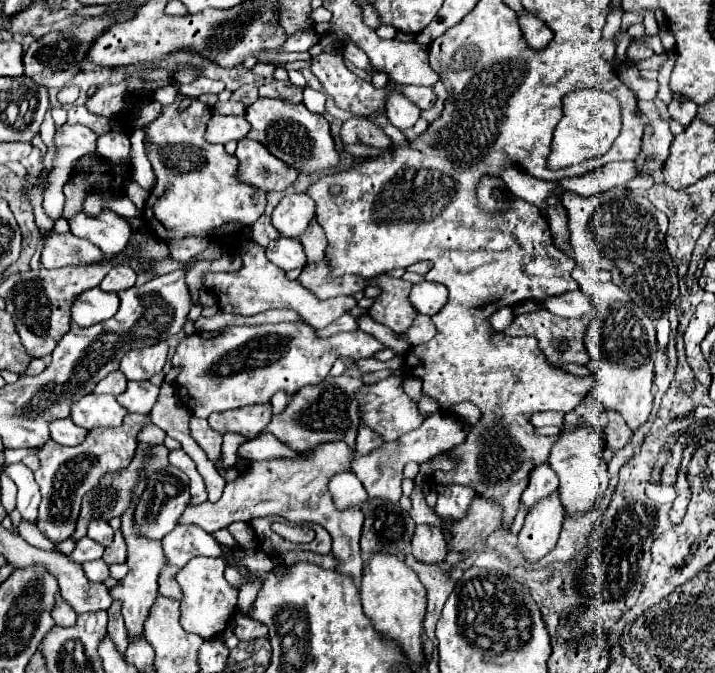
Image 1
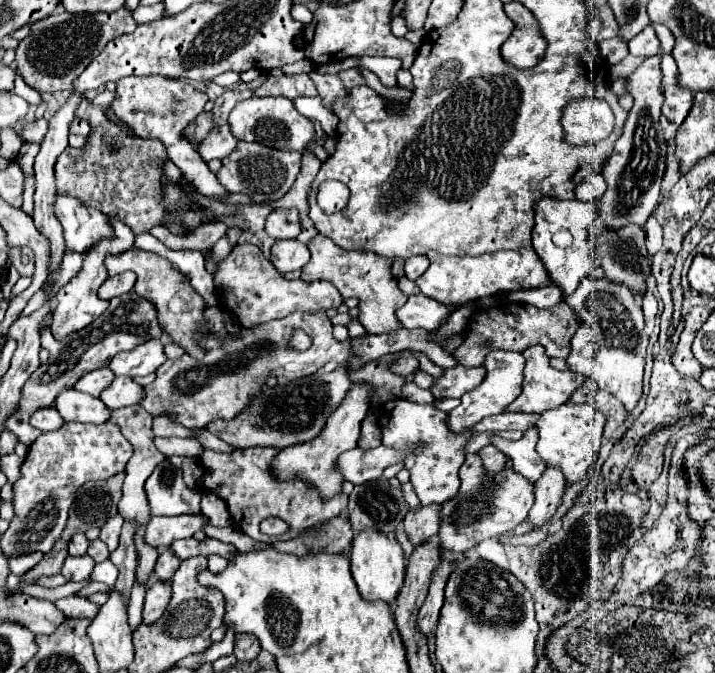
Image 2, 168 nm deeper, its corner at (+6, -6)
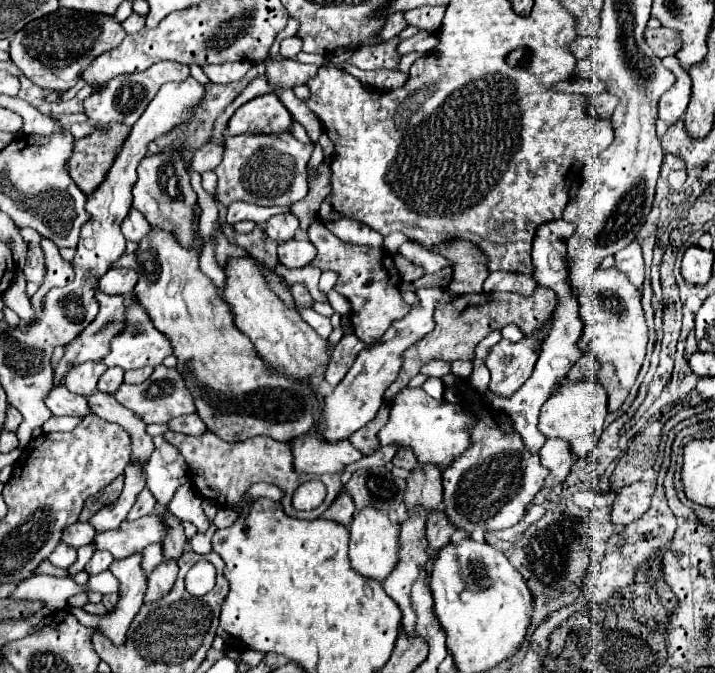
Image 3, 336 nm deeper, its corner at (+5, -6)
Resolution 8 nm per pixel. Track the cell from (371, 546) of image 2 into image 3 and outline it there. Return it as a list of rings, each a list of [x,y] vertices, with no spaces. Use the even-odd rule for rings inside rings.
[[[367,507],[367,509],[355,511],[355,517],[349,525],[349,533],[351,533],[349,559],[351,559],[353,569],[365,577],[371,577],[371,579],[385,579],[397,561],[399,529],[391,525],[389,517],[383,511]]]

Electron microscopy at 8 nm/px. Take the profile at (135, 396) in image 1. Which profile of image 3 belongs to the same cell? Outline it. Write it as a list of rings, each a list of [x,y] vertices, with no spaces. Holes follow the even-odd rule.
[[[111,367],[111,369],[107,369],[107,371],[99,377],[99,385],[97,385],[97,389],[113,395],[113,393],[119,389],[121,383],[123,383],[123,369],[119,369],[119,367]]]

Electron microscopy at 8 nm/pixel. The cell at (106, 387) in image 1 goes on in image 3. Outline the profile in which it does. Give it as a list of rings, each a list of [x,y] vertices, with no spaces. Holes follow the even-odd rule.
[[[85,361],[83,365],[75,365],[71,371],[67,371],[67,377],[63,377],[63,383],[71,393],[89,397],[95,391],[97,381],[105,369],[107,367],[103,365],[103,361],[97,361],[97,363]]]

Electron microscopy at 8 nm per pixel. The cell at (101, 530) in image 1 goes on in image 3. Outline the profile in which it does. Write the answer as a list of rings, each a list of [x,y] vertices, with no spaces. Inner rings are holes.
[[[95,551],[93,557],[91,557],[91,561],[87,563],[85,571],[87,571],[89,575],[99,575],[101,571],[105,571],[105,569],[111,565],[111,561],[113,561],[111,553],[107,553],[107,551]]]

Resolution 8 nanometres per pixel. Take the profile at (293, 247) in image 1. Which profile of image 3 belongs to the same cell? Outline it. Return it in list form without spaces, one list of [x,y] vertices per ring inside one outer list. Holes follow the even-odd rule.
[[[285,241],[279,243],[279,261],[287,267],[287,269],[295,269],[295,267],[305,267],[315,259],[315,245],[311,241]]]

